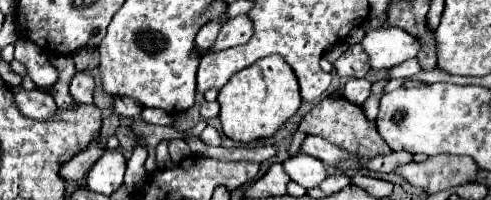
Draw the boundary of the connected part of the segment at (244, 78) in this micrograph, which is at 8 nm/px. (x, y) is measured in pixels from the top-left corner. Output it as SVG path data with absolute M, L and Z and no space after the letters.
M279 54L259 58L251 66L233 74L231 80L219 90L217 100L221 104L219 118L223 132L237 142L251 142L271 136L301 106L297 76L285 58L279 58Z

